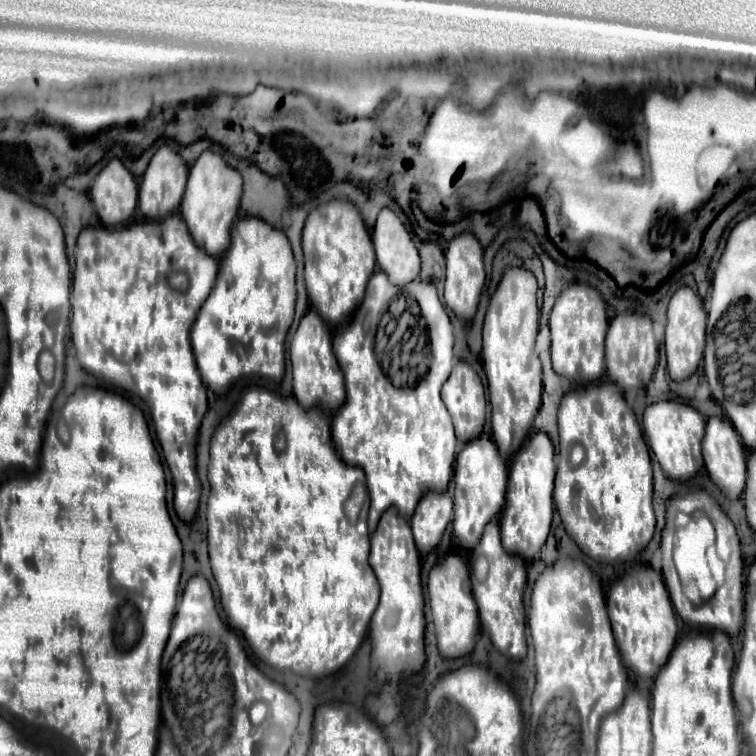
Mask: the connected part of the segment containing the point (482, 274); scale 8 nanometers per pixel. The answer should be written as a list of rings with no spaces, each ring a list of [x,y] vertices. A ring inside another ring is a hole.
[[[462,233],[454,237],[446,249],[446,289],[444,289],[444,301],[446,305],[454,311],[454,315],[462,321],[472,321],[478,303],[480,303],[480,293],[486,281],[486,271],[484,271],[484,261],[482,261],[482,245],[472,233]]]

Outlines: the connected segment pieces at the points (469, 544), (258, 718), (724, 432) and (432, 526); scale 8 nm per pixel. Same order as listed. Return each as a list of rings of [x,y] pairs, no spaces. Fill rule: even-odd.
[[[478,437],[464,445],[456,457],[454,471],[454,535],[458,543],[472,551],[480,541],[484,527],[492,517],[496,517],[504,507],[504,489],[506,489],[506,463],[500,457],[494,441],[490,437]]]
[[[258,701],[258,703],[254,703],[254,705],[250,707],[250,721],[252,721],[254,725],[262,723],[262,721],[266,719],[266,715],[268,715],[268,707],[266,707],[266,703]]]
[[[710,417],[706,423],[706,435],[701,445],[704,467],[710,479],[720,487],[720,491],[730,501],[738,499],[744,493],[744,485],[746,485],[746,451],[736,429],[732,429],[732,425],[724,419]]]
[[[432,491],[420,499],[410,519],[414,543],[420,555],[428,555],[432,549],[440,545],[442,533],[450,521],[452,521],[452,499],[448,493]]]

